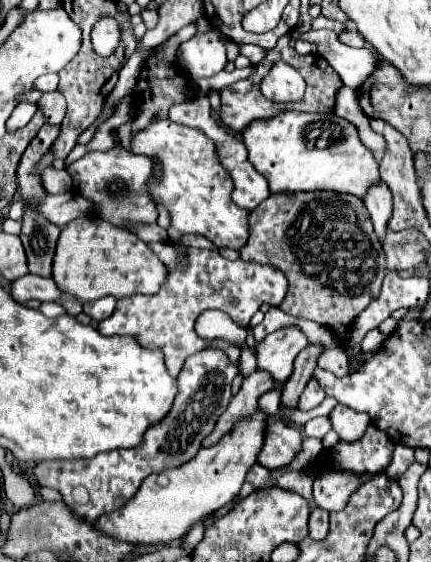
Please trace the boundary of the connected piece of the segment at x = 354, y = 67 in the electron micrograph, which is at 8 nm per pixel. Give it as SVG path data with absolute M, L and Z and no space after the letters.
M324 29L311 31L306 33L293 31L290 37L292 40L314 43L318 55L322 55L334 67L334 71L338 71L342 83L346 87L358 89L378 63L376 51L372 47L352 49L348 45L342 45L334 31Z

